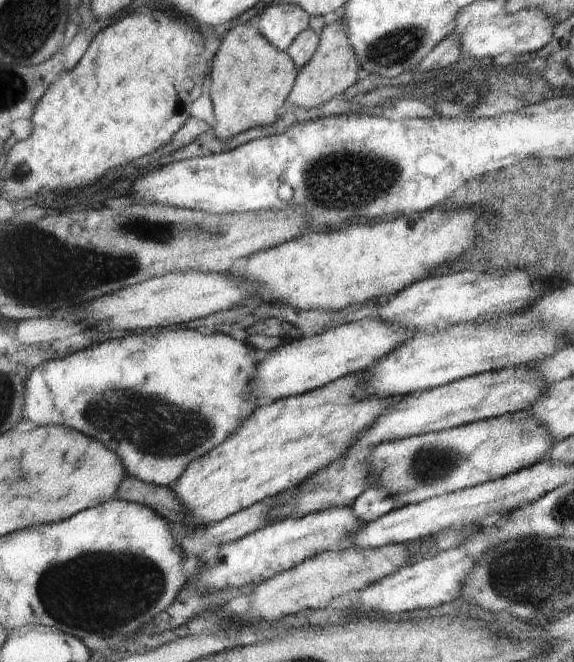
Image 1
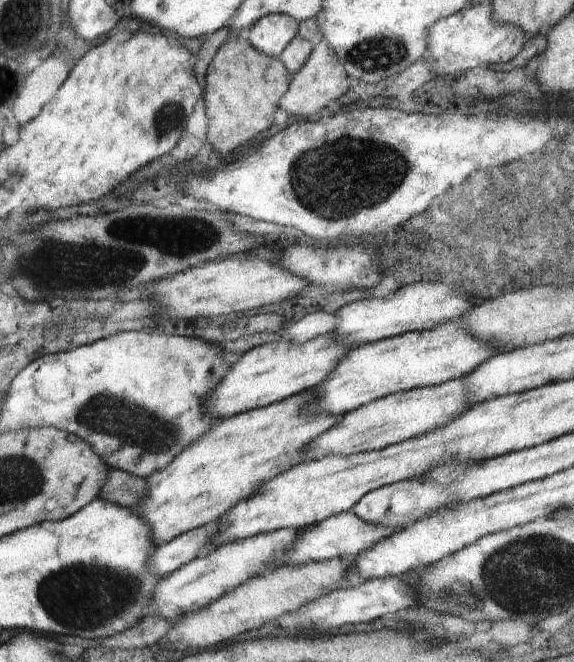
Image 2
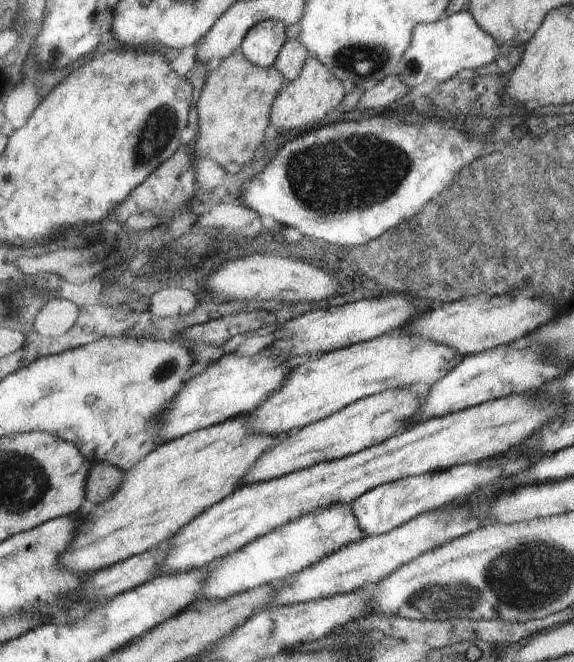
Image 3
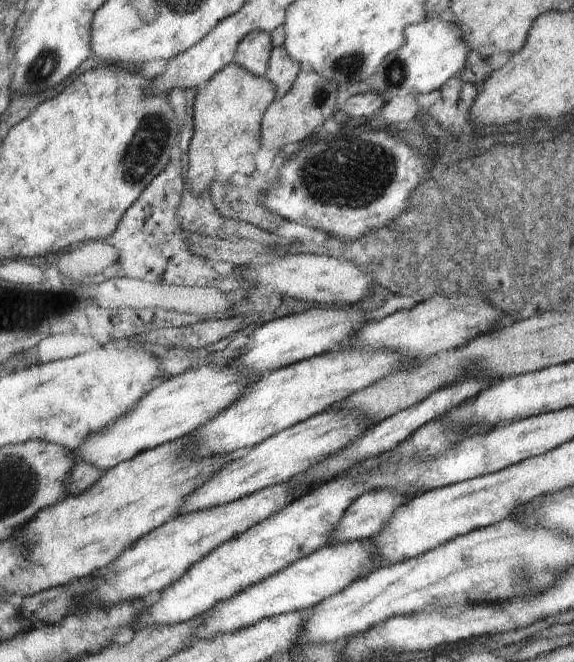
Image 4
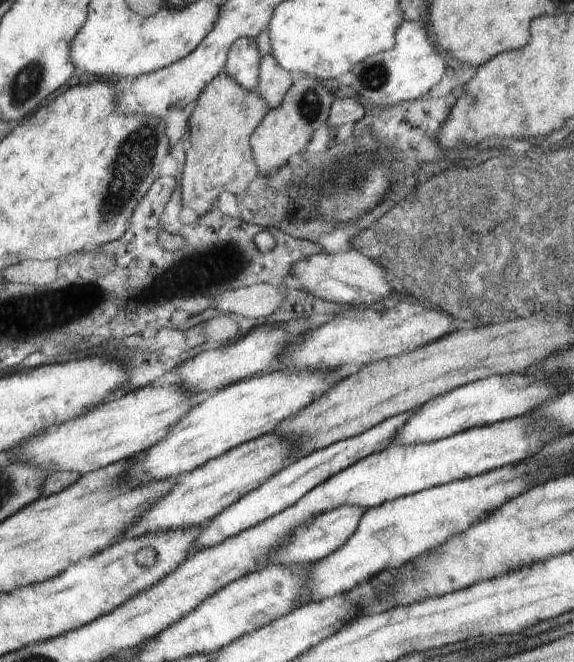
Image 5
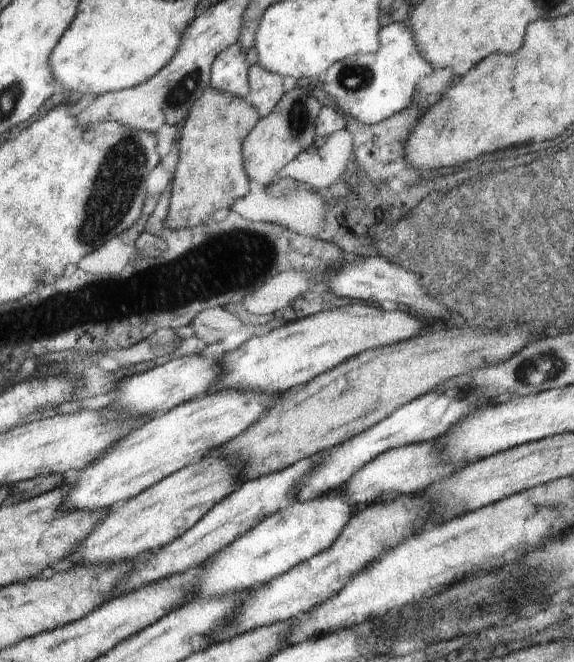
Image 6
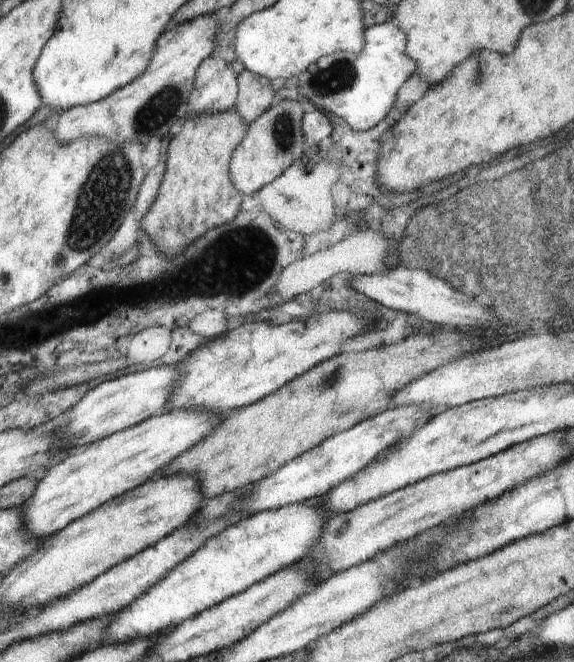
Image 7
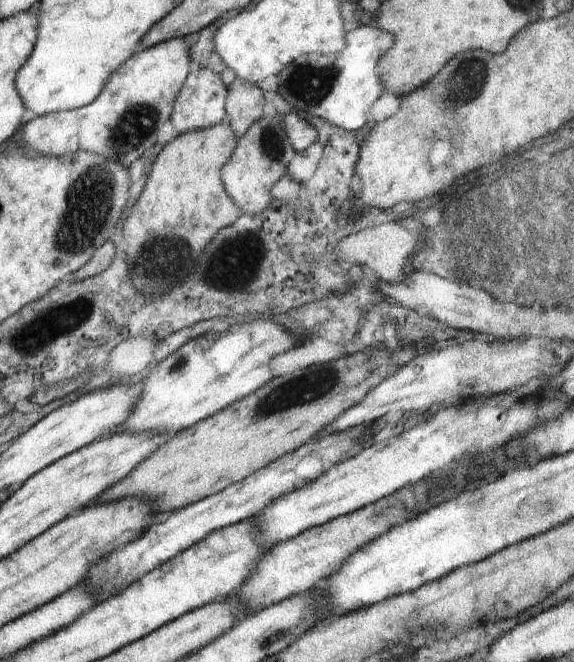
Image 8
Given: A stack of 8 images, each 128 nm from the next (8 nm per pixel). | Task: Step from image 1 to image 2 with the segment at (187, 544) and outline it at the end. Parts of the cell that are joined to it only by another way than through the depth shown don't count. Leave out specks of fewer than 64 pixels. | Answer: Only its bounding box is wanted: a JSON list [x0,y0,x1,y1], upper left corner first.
[149,522,221,578]

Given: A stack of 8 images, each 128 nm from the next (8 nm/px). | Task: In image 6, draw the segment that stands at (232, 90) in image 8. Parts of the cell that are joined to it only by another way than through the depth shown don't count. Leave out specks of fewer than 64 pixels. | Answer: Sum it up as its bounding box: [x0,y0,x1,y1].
[244,64,284,117]

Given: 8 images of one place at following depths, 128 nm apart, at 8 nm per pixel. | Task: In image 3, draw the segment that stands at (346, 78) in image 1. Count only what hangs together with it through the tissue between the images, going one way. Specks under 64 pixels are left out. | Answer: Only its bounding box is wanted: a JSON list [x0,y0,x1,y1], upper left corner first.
[270,56,346,134]

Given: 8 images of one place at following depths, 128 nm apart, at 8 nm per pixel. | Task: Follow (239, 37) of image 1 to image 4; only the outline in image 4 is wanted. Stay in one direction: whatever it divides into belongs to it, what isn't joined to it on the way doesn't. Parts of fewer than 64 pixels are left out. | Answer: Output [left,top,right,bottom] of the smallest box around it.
[186,62,277,195]

